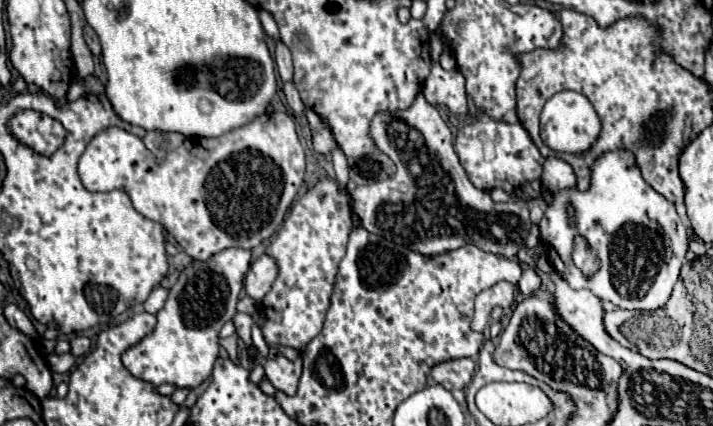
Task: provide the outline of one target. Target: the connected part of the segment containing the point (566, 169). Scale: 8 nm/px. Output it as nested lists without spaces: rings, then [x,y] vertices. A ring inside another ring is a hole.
[[[547,157],[543,165],[541,183],[547,191],[559,191],[567,187],[575,187],[575,173],[573,167],[557,157]]]

